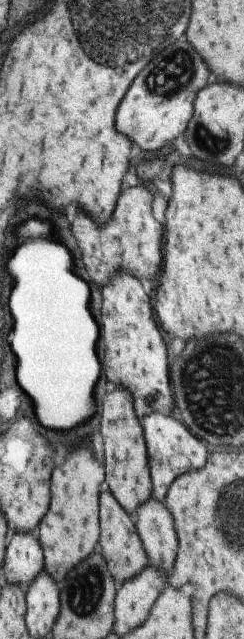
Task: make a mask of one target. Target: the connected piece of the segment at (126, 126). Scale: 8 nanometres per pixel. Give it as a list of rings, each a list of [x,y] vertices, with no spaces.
[[[178,39],[150,61],[134,77],[114,116],[114,129],[136,143],[142,151],[150,153],[168,145],[180,137],[192,117],[192,101],[196,93],[206,85],[208,69],[202,59],[186,45],[186,39]]]

